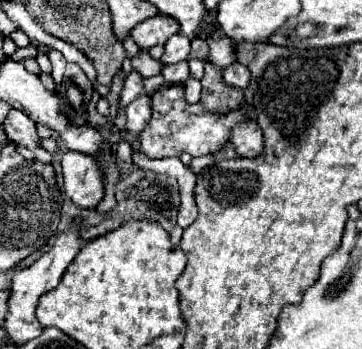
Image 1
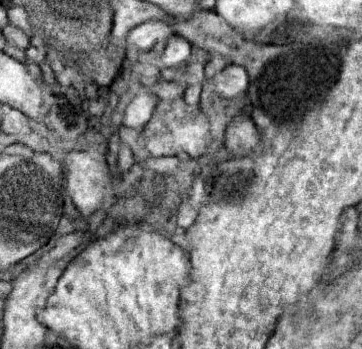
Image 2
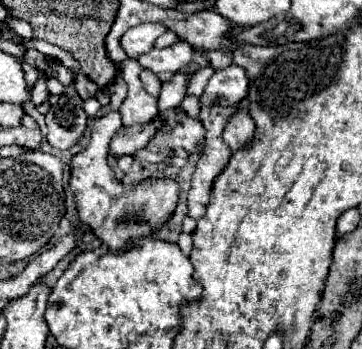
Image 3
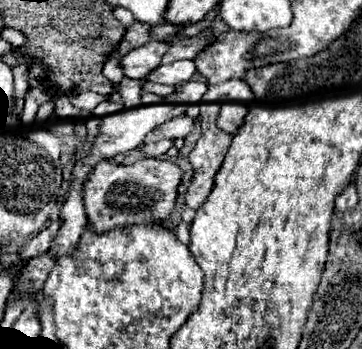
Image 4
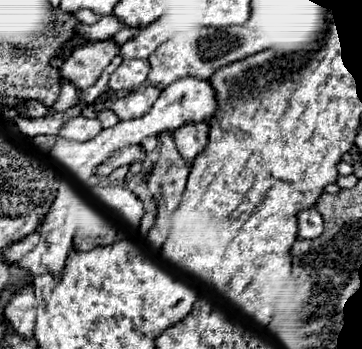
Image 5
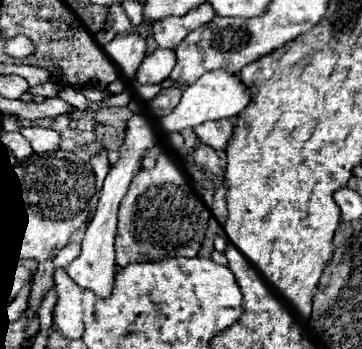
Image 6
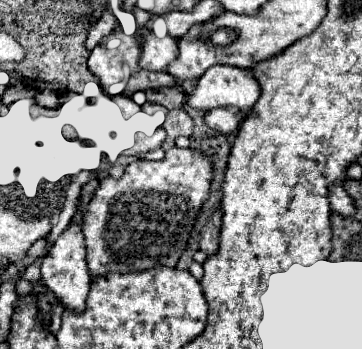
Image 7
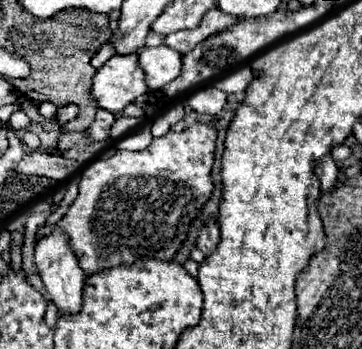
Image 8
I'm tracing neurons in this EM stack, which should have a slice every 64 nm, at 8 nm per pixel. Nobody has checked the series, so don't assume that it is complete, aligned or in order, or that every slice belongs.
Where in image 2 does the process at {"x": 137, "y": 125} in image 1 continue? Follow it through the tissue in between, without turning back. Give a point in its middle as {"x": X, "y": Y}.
{"x": 139, "y": 112}

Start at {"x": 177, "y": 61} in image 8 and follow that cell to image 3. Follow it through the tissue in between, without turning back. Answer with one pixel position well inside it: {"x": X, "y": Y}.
{"x": 175, "y": 59}

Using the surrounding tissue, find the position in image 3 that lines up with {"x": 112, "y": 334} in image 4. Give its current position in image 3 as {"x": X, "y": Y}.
{"x": 114, "y": 343}

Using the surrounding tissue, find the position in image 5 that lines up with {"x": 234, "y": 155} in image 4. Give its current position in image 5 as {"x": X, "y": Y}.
{"x": 192, "y": 189}

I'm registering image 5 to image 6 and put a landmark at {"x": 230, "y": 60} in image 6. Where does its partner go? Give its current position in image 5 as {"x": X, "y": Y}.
{"x": 201, "y": 67}

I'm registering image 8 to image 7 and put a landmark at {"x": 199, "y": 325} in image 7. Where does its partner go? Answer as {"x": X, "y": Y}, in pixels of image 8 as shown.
{"x": 193, "y": 315}

